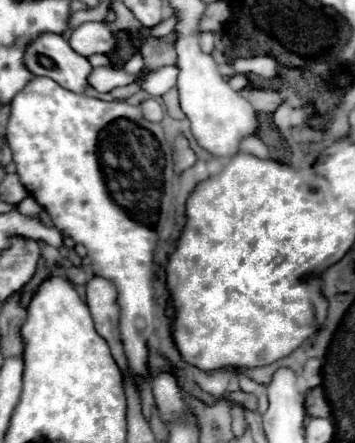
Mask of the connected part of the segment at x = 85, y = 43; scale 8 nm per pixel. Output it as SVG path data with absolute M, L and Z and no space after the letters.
M84 23L72 31L68 43L78 55L88 57L94 53L112 51L116 45L116 39L114 39L114 33L104 23Z

